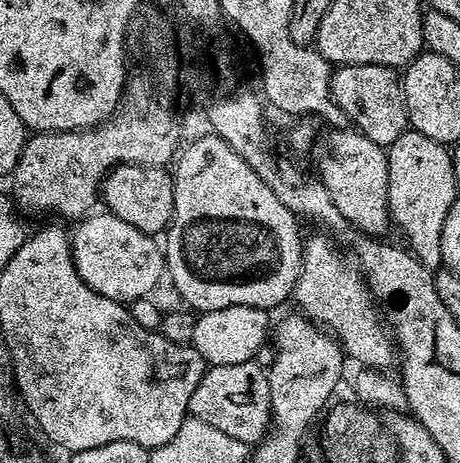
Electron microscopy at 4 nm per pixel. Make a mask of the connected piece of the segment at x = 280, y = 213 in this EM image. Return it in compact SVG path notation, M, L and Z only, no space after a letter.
M205 132L188 147L184 146L175 166L172 225L166 231L162 249L167 277L172 277L172 286L184 301L181 303L196 312L231 306L253 306L271 311L279 302L287 298L289 301L296 289L300 267L304 265L304 238L296 215L270 192L270 188L266 188L258 172L254 172L254 168L250 168L250 164L246 164L246 160L242 160L242 156L231 150L226 140L217 134Z

